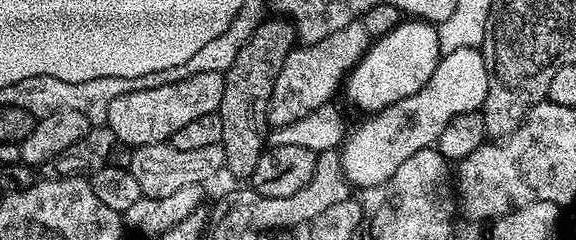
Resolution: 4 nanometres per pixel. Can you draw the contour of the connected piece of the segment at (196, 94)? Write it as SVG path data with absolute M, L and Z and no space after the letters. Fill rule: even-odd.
M200 71L176 82L140 92L118 95L110 103L105 125L113 131L115 141L135 148L140 145L167 143L185 123L202 114L216 112L223 97L225 75L216 71Z

